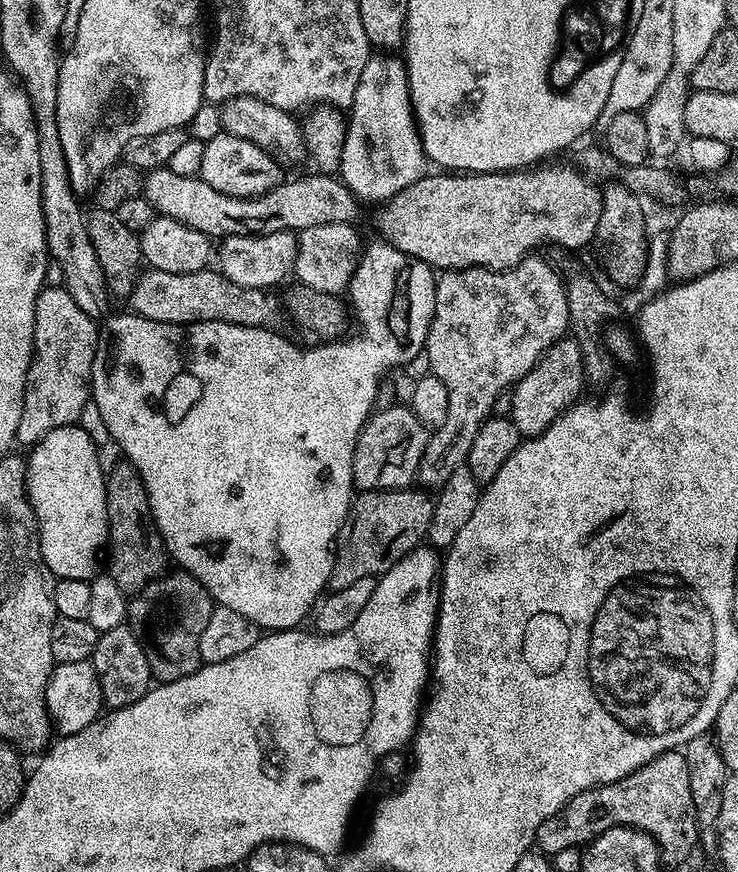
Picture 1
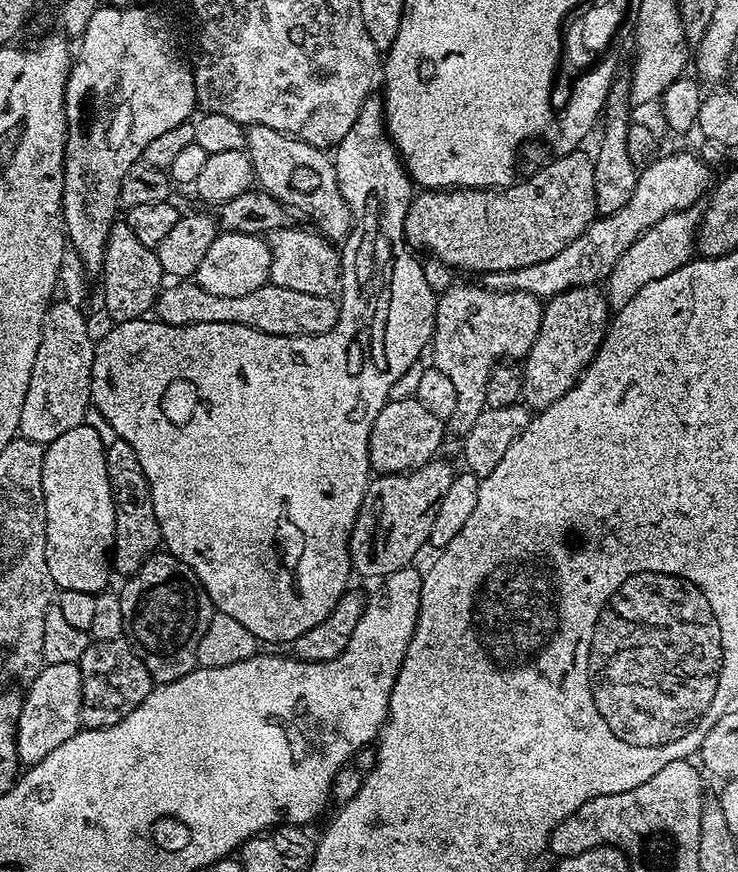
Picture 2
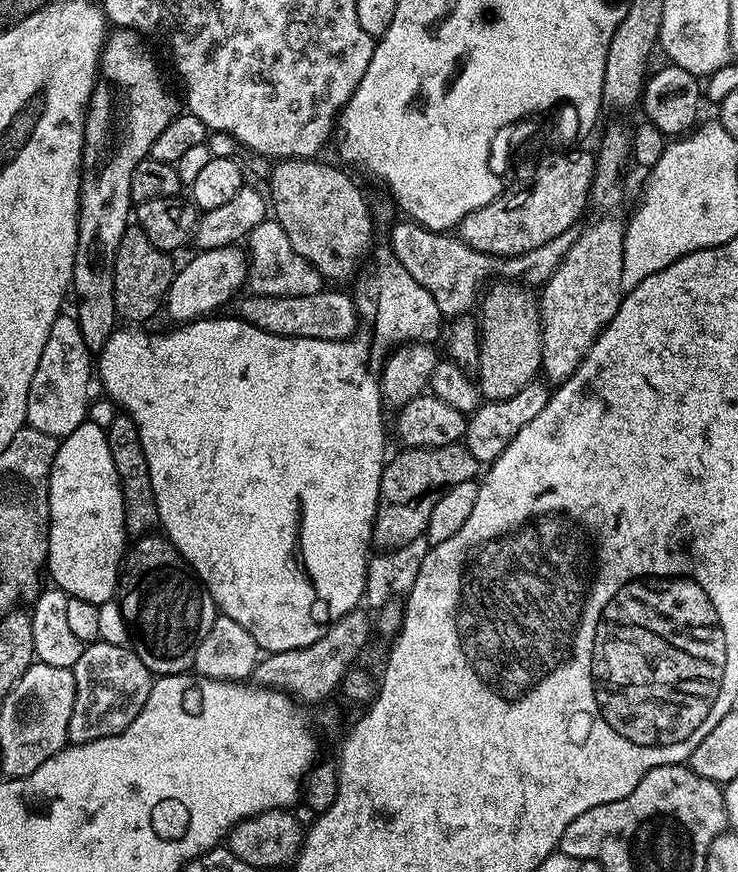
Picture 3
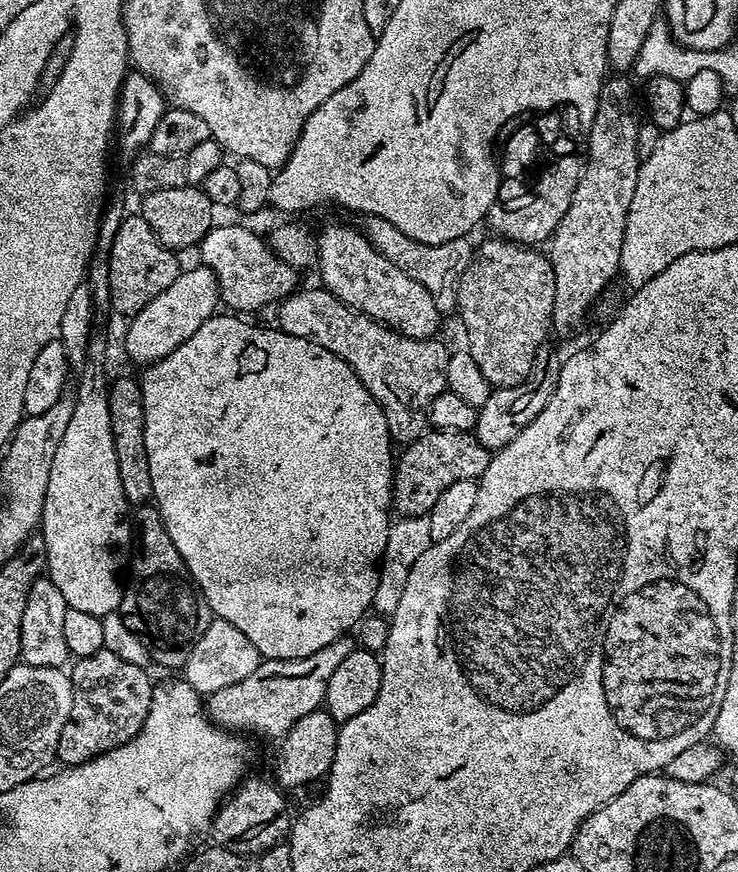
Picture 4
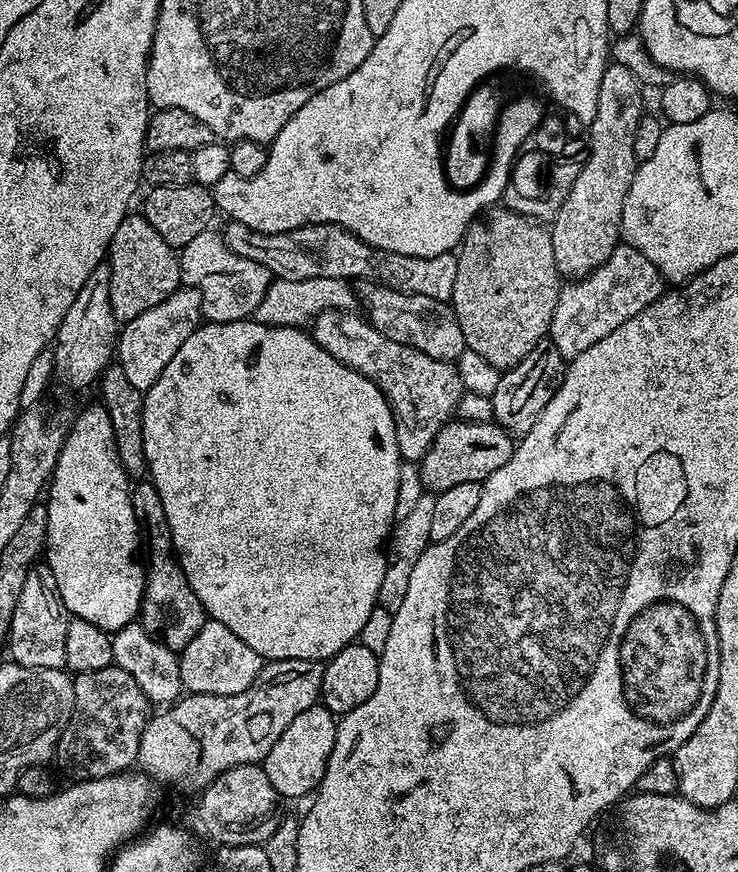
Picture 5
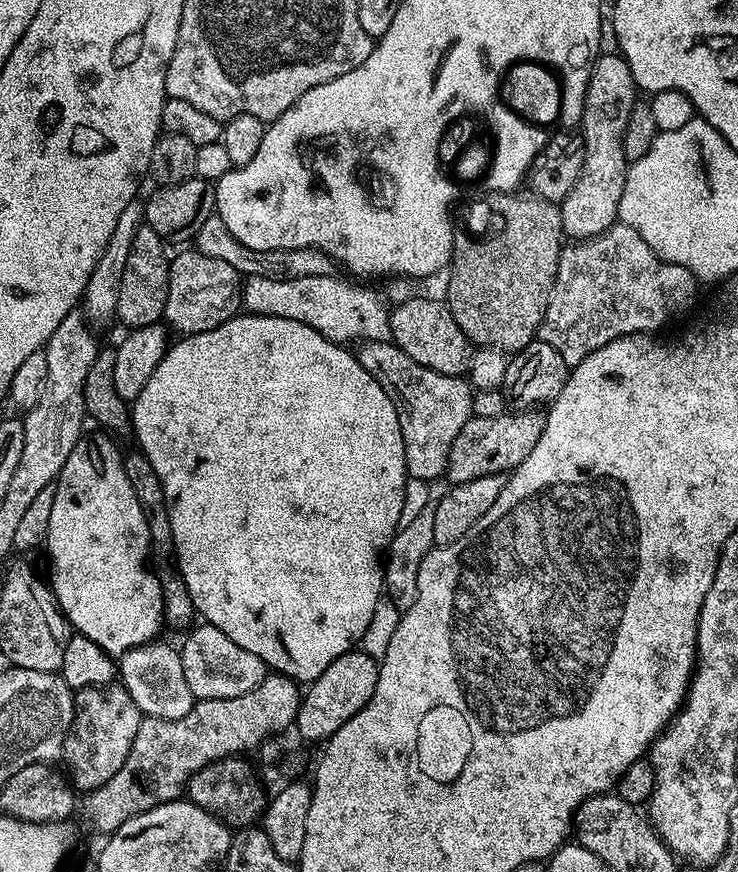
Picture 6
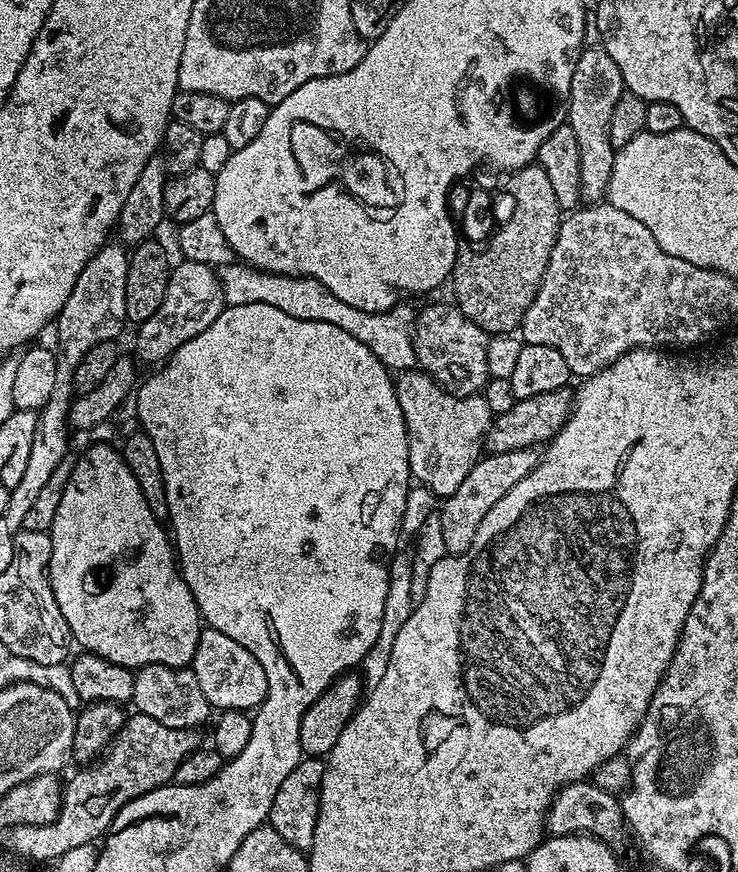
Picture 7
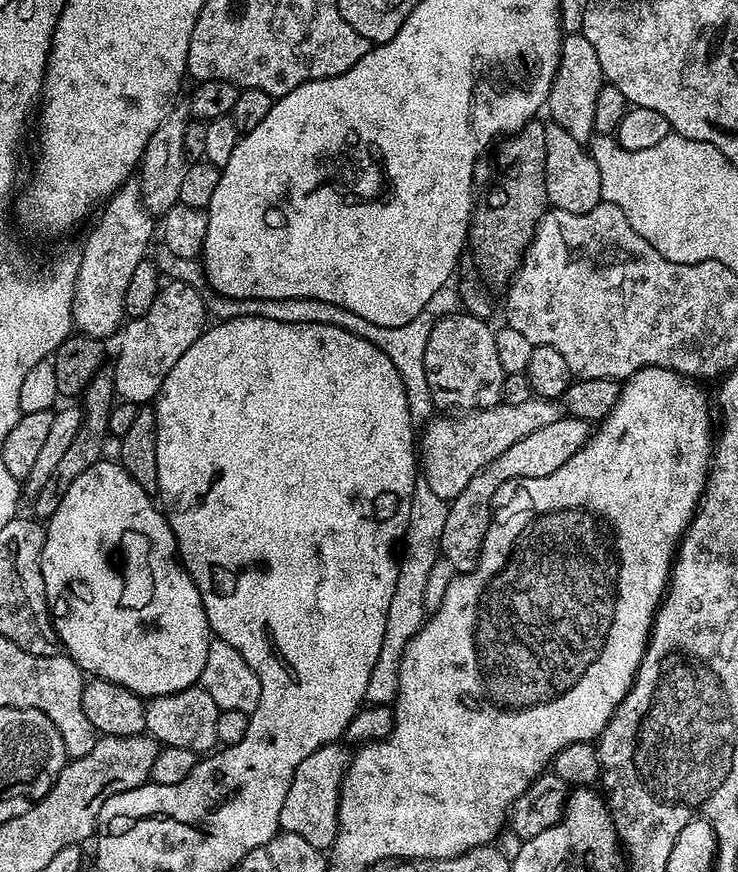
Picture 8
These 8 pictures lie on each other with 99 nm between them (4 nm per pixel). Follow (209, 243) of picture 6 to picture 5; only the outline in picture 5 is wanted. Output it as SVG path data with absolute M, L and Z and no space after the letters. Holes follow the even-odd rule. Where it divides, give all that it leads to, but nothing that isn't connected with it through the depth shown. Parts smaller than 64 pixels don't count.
M228 220L225 225L222 235L230 250L242 258L250 258L250 262L266 266L266 270L278 280L302 282L302 278L338 278L349 282L371 282L445 302L451 301L454 294L458 262L452 252L434 258L410 258L406 254L383 252L337 224L311 224L282 234L262 234L250 230L250 226L242 226L237 220Z

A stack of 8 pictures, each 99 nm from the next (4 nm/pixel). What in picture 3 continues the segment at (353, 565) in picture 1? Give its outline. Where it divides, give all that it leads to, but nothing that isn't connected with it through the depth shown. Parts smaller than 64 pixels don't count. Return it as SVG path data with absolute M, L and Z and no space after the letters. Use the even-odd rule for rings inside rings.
M462 442L438 446L437 448L404 448L396 457L389 459L382 470L382 482L378 490L378 506L376 522L372 530L375 547L380 550L396 549L406 546L408 542L424 536L426 526L430 522L430 513L438 503L438 498L450 490L450 486L458 486L458 482L476 480L482 465L476 461L474 454Z

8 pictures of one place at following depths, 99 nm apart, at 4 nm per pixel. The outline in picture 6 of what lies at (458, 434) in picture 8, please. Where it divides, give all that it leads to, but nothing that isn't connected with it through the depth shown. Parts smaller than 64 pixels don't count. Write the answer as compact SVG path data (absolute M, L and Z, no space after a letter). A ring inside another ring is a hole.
M388 340L361 343L358 355L362 366L366 366L378 386L386 390L390 402L394 402L394 410L398 410L409 477L429 482L436 482L439 476L441 479L448 471L450 446L454 446L458 430L462 430L462 426L466 426L466 422L474 415L472 385L464 376L438 374L438 370L430 370L414 362L410 354L406 354L398 345Z

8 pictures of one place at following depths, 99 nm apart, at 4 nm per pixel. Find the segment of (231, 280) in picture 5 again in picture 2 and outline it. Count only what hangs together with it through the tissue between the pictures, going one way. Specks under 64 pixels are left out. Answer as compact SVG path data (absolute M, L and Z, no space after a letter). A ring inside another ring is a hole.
M292 227L267 233L268 249L272 251L271 283L290 290L302 290L302 294L332 296L340 288L340 248L319 231L303 232Z

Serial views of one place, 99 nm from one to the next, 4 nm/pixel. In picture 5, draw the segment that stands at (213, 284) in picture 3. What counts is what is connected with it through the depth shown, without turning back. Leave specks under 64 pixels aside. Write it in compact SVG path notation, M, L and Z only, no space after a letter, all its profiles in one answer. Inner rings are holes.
M187 286L177 288L170 298L158 302L158 306L150 306L150 310L138 314L136 320L127 321L118 332L118 363L130 386L142 394L148 392L150 386L158 382L158 374L170 366L170 358L178 354L182 342L186 342L201 323L200 292Z

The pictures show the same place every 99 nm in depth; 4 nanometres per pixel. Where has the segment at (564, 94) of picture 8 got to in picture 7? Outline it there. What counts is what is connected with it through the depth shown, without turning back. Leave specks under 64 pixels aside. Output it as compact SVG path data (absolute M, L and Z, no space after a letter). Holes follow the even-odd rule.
M585 47L574 65L574 74L570 78L570 90L566 97L568 103L568 116L566 123L574 130L574 138L578 138L578 150L580 151L580 165L582 166L582 178L580 179L580 199L584 202L600 202L605 199L610 182L610 174L616 153L610 142L610 114L614 114L614 105L625 91L622 70L618 70L614 58L606 54L602 47Z

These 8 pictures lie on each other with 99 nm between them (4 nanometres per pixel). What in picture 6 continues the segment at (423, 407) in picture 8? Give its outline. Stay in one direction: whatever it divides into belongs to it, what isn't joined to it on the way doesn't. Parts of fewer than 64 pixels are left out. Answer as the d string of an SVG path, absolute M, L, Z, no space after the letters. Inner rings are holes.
M339 275L306 276L304 278L282 278L281 276L249 276L243 281L240 302L243 311L257 316L273 316L274 318L294 318L294 322L306 322L314 330L318 330L327 340L348 342L367 342L369 340L388 340L392 334L392 314L387 304L372 288L362 288L361 283L352 285L351 279L339 280Z

